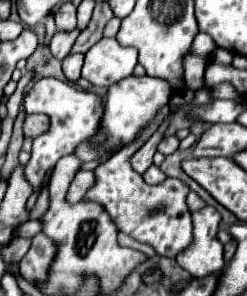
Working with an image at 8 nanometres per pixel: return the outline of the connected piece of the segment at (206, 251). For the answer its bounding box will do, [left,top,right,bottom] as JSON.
[177,205,223,277]

